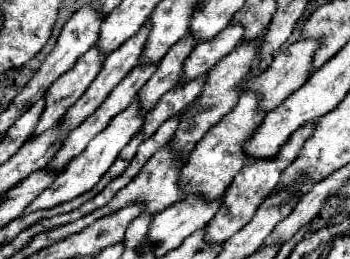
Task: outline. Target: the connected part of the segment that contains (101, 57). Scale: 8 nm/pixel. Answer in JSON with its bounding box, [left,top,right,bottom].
[33,49,105,135]

